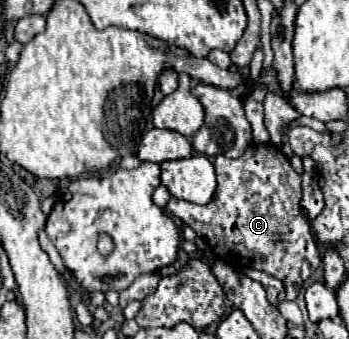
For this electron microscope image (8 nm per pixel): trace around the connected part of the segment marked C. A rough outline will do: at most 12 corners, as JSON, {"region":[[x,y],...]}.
{"region":[[271,143],[215,157],[207,205],[167,211],[231,267],[283,281],[321,265],[301,177]]}

